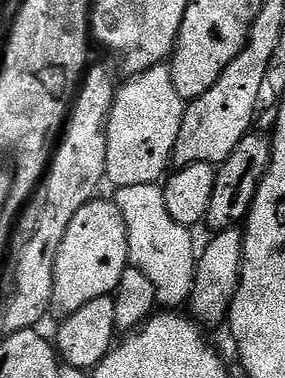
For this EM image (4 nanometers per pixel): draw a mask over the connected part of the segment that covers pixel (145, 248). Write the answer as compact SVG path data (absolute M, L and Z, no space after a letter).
M160 183L125 185L118 187L114 193L114 204L122 212L127 226L127 251L130 263L145 272L152 281L156 301L162 307L177 308L181 303L184 305L190 299L192 286L195 283L197 245L195 246L193 242L194 233L190 227L173 220L173 216L165 208L165 196Z

